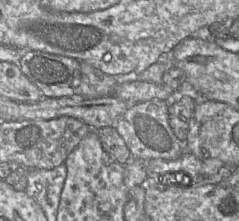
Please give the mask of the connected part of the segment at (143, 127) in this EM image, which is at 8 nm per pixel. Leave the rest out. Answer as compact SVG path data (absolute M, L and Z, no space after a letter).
M159 99L130 103L126 112L116 122L115 128L124 139L132 157L145 161L155 158L174 160L187 151L185 144L175 136L170 127L168 106L169 102Z

